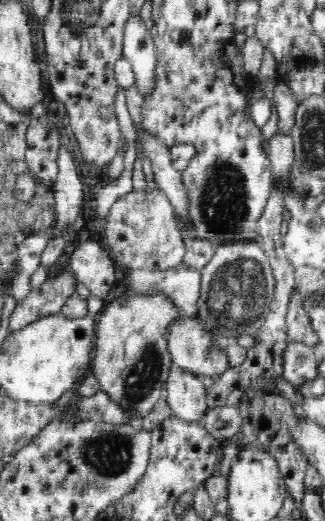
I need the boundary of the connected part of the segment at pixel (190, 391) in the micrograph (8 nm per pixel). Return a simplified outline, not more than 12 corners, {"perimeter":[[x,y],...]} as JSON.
{"perimeter":[[174,369],[166,380],[171,417],[201,422],[206,388],[196,374]]}

